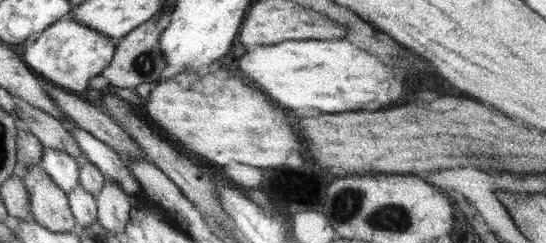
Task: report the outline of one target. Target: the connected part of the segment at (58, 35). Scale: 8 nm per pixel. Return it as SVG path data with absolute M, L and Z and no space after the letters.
M63 16L43 30L34 45L28 46L23 61L38 77L72 94L83 92L89 81L112 63L117 45L109 38L74 19Z

